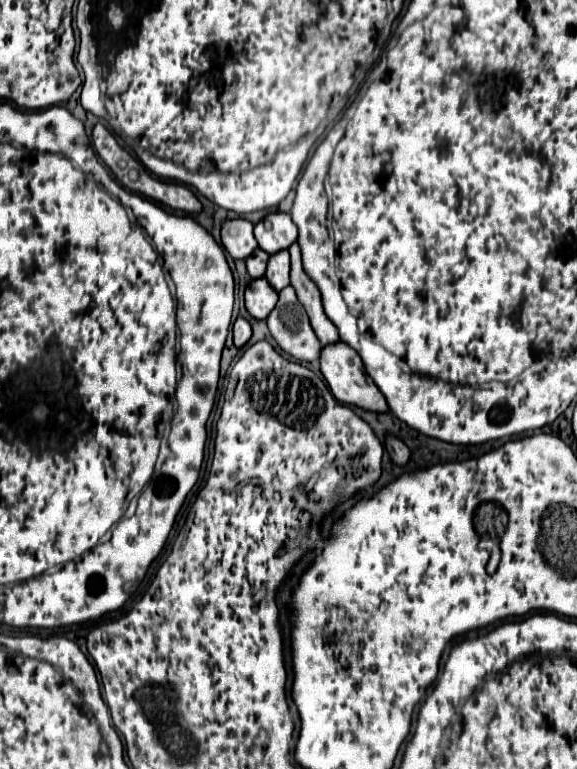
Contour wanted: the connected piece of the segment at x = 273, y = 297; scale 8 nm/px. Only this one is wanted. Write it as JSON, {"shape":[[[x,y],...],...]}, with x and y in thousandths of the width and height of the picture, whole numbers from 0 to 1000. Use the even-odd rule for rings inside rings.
{"shape":[[[459,362],[432,367],[425,377],[425,401],[438,414],[459,416],[466,406],[477,401],[477,395],[480,395],[480,380]]]}

